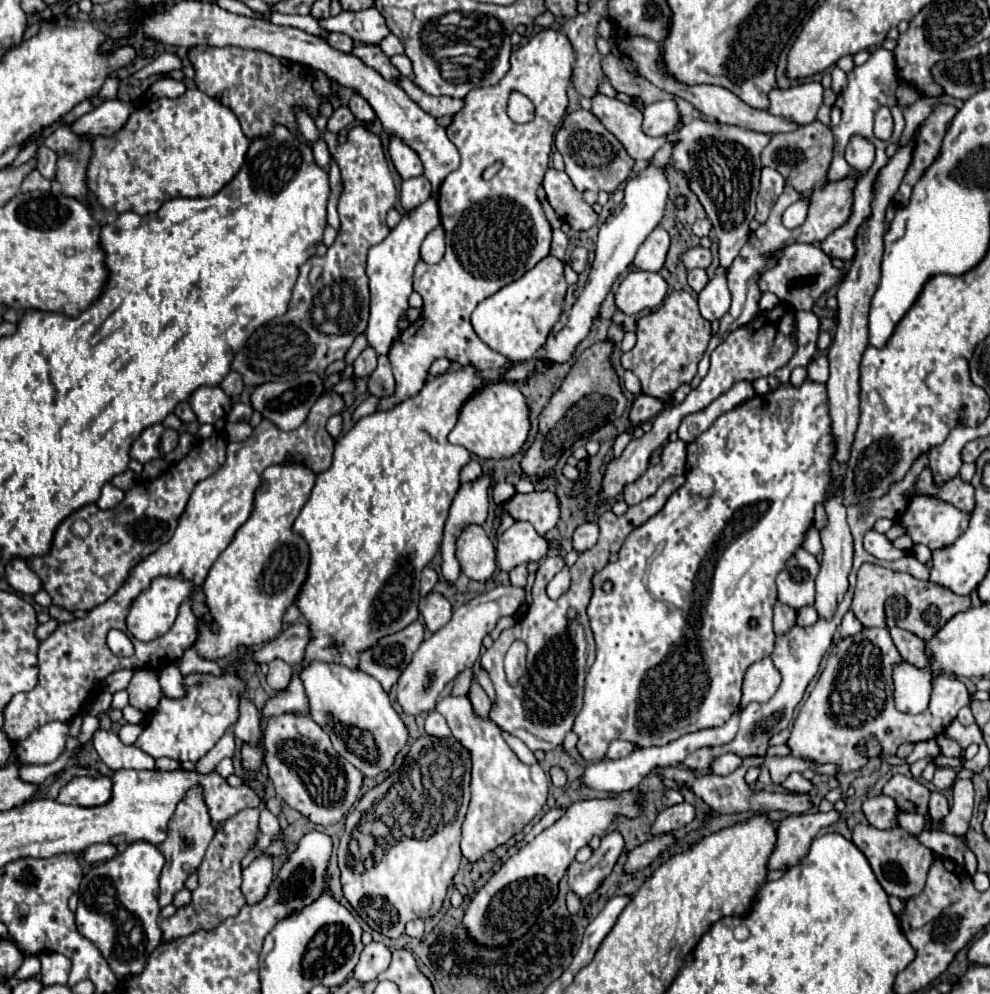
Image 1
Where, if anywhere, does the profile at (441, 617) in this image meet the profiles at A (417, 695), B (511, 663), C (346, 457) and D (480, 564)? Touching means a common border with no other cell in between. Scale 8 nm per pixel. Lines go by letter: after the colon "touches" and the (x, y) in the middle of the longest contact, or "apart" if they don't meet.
A: touches (447, 622)
B: apart
C: touches (417, 606)
D: apart

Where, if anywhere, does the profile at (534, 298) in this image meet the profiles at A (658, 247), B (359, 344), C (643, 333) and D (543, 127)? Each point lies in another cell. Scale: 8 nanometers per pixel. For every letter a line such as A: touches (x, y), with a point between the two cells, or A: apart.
A: apart
B: apart
C: apart
D: touches (492, 294)

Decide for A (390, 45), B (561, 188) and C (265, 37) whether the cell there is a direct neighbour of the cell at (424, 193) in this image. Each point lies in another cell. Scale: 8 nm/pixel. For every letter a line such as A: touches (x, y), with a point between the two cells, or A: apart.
A: apart
B: apart
C: touches (429, 183)

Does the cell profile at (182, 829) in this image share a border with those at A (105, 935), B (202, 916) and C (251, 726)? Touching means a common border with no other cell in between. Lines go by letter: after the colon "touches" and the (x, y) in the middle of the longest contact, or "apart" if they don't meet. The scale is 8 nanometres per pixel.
A: touches (159, 876)
B: touches (205, 851)
C: apart

